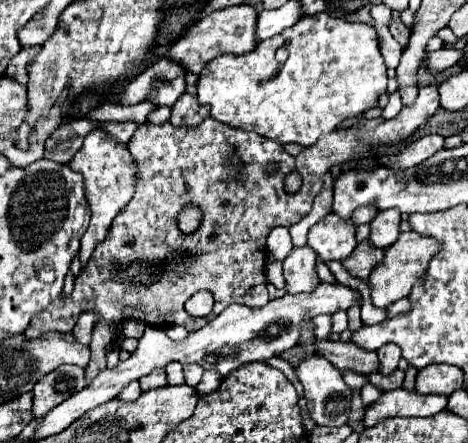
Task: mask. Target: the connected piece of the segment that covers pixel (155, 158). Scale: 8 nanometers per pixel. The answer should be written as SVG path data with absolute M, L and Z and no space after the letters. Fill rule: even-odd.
M428 85L420 87L416 101L410 107L404 107L394 119L362 119L358 125L350 129L338 129L332 133L322 135L312 147L304 149L298 157L292 157L284 151L284 147L268 137L258 137L258 133L248 133L240 129L232 129L230 125L222 125L208 117L198 125L196 129L178 129L170 123L162 125L150 125L144 123L138 127L134 137L128 143L130 153L134 155L138 163L138 183L136 193L128 207L116 215L112 221L110 233L106 239L94 249L88 265L80 271L80 275L74 281L74 291L68 297L60 297L58 301L52 301L44 313L36 313L24 331L28 339L36 339L48 331L72 331L80 313L84 309L94 309L94 313L100 315L98 325L94 327L92 335L92 359L86 367L86 381L90 383L100 371L106 369L106 345L112 343L112 331L120 321L136 319L150 325L182 325L188 331L198 331L206 323L210 323L222 309L226 309L230 303L242 303L248 307L262 307L268 303L268 289L264 279L266 269L266 237L274 227L292 227L302 217L306 217L312 209L314 197L322 191L322 175L330 171L332 165L348 161L352 155L360 155L364 151L370 151L372 143L378 145L394 145L406 137L410 137L428 117L436 113L440 107L438 101L438 87ZM276 165L276 173L268 173L268 167ZM292 171L298 171L302 175L302 189L298 193L286 193L284 189L284 177ZM188 203L200 205L204 209L204 221L200 229L192 235L184 235L178 229L176 217L180 209ZM208 289L214 293L214 309L208 317L192 317L186 313L184 303L188 297L192 297L196 291Z

